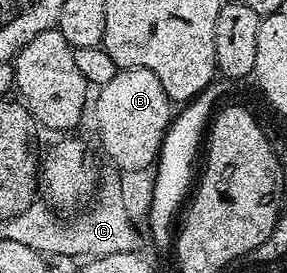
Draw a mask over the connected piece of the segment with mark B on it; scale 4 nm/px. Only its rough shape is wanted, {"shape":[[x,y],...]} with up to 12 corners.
{"shape":[[123,68],[100,85],[97,136],[125,172],[152,169],[171,123],[163,82]]}

